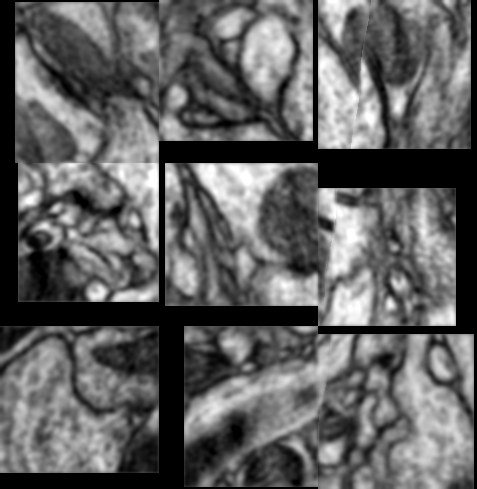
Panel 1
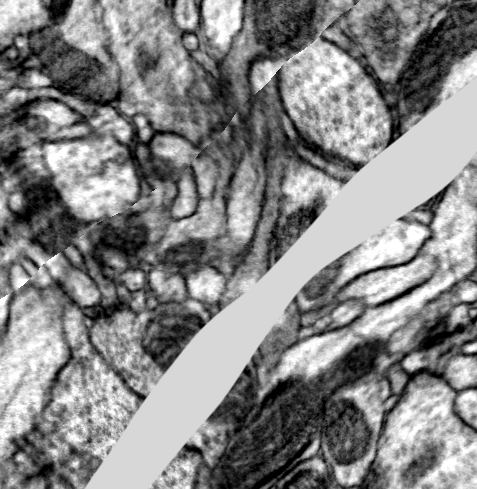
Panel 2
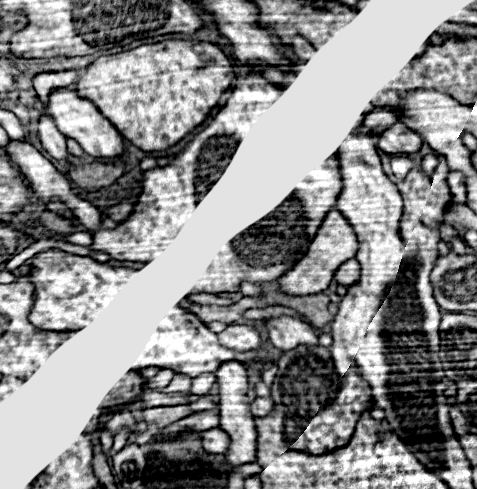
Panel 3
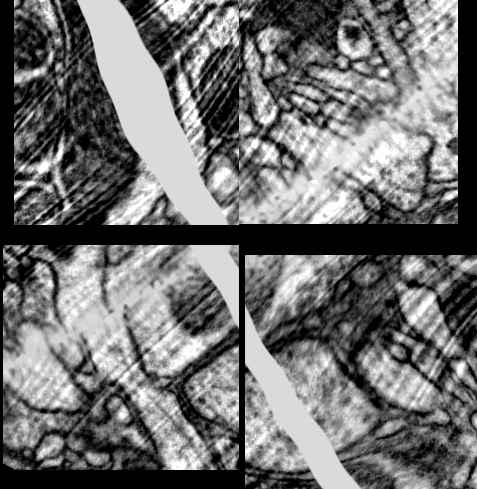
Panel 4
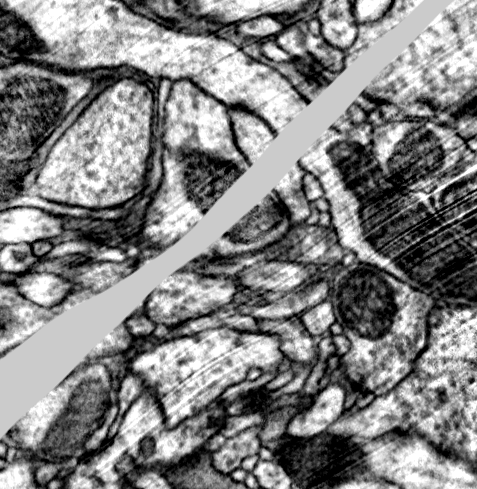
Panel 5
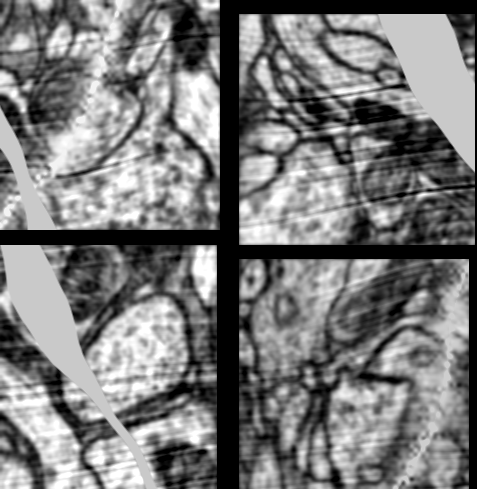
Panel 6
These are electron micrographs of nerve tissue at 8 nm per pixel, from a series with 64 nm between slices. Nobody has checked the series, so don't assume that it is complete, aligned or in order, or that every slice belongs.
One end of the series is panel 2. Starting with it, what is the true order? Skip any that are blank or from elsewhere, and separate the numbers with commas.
2, 6, 5, 4, 3, 1

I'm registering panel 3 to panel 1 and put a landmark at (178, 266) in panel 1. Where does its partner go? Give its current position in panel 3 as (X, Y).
(226, 344)

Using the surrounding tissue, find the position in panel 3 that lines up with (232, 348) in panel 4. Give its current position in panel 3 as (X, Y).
(192, 123)

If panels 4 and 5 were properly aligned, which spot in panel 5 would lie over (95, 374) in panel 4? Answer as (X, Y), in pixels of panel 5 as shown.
(214, 31)

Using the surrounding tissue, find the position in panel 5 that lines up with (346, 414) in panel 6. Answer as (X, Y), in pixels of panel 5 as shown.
(190, 352)

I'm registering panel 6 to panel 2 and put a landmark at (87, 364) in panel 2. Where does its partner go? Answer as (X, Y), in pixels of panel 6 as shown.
(148, 134)

